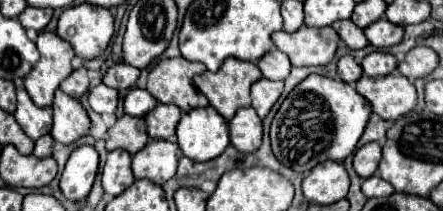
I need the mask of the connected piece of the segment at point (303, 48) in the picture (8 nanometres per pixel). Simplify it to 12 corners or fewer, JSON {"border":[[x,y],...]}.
{"border":[[332,27],[276,31],[274,45],[294,67],[334,59],[338,33]]}

